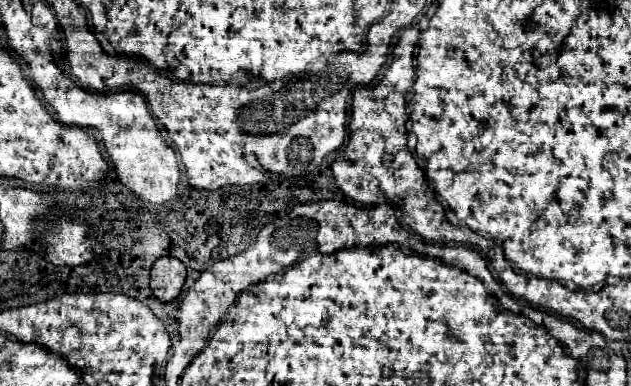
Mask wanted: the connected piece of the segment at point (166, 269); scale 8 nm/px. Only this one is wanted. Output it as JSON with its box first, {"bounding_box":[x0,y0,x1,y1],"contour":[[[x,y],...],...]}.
{"bounding_box":[150,256,186,302],"contour":[[[162,256],[150,270],[150,288],[162,302],[172,302],[186,280],[186,266],[174,256]]]}

